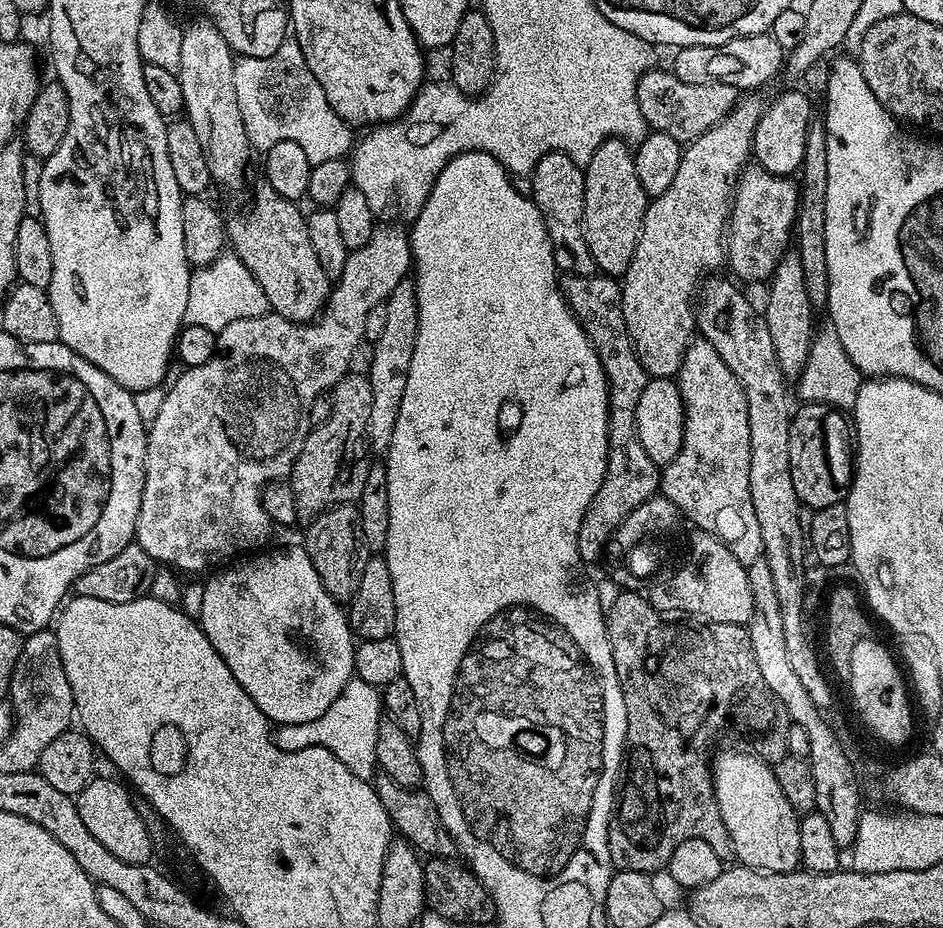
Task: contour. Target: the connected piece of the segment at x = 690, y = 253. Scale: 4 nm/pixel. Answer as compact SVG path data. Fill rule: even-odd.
M741 99L736 107L719 120L709 132L691 141L683 149L682 162L678 162L678 174L674 174L674 182L670 182L670 187L662 190L662 194L649 199L638 246L630 259L629 268L623 274L620 286L622 318L626 318L628 336L632 340L637 358L642 362L649 377L675 377L682 366L689 344L697 335L694 301L705 277L719 273L716 271L720 267L722 269L725 267L726 229L728 217L732 215L732 193L736 181L740 179L741 172L752 156L754 130L764 110L763 103Z

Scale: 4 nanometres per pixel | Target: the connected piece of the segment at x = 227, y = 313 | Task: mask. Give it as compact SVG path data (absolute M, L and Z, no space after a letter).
M225 250L214 262L193 271L190 278L190 294L186 298L185 325L202 326L219 334L226 326L230 326L230 322L263 316L268 311L268 299L266 294L262 294L262 286L258 286L254 274L246 270L246 266L236 257L235 252Z

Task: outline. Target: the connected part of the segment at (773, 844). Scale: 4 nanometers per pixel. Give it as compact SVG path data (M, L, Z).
M720 752L711 761L714 794L718 810L722 814L722 824L730 834L732 851L743 867L762 872L795 872L801 867L798 814L790 806L790 802L786 802L786 794L782 794L782 786L778 786L775 771L769 765L767 768L763 759L752 756L747 756L744 752Z

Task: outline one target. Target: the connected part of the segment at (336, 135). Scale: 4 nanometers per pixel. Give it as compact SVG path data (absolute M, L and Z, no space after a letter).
M295 39L285 40L266 58L239 57L235 61L234 88L253 151L268 151L277 142L297 142L312 165L341 159L349 153L354 142L353 131L326 100L325 91L306 64Z

